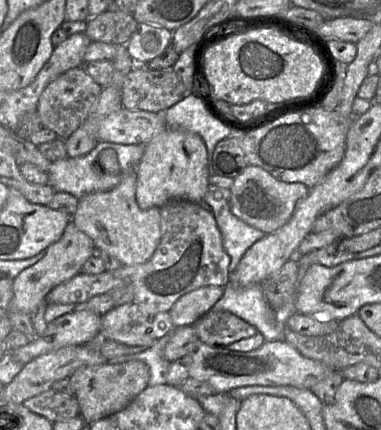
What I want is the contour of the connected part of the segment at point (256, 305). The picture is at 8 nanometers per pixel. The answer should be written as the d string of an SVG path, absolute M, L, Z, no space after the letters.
M227 285L223 296L211 311L230 312L255 327L267 342L284 340L283 323L279 312L275 312L266 302L262 285L238 287Z

